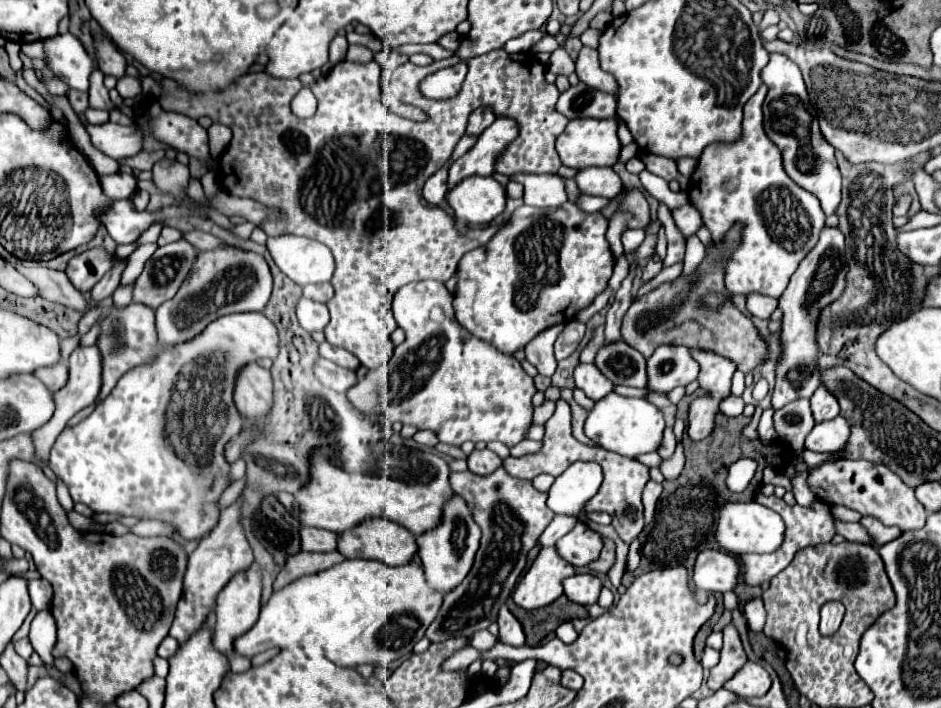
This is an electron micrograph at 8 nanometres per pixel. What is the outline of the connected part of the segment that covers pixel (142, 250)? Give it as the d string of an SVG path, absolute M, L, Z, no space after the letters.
M156 243L150 245L140 245L130 257L128 257L128 265L122 273L122 281L120 285L132 285L136 281L136 277L142 273L144 263L150 259L150 255L156 251Z

